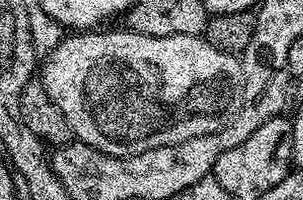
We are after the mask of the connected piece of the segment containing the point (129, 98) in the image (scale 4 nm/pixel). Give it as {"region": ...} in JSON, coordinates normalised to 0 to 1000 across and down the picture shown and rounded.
{"region":[[[248,155],[211,180],[208,205],[168,265],[152,270],[135,325],[135,400],[149,455],[162,455],[162,495],[188,515],[201,575],[215,575],[215,615],[228,615],[244,700],[277,705],[337,765],[422,785],[452,775],[465,755],[492,755],[505,735],[545,735],[571,715],[611,715],[611,695],[650,695],[663,675],[719,665],[736,630],[752,625],[776,590],[776,560],[802,510],[802,315],[772,265],[716,255],[670,185],[627,185],[624,175],[558,175],[554,185],[508,185],[465,175],[429,155],[406,165],[340,165],[343,155]]]}

